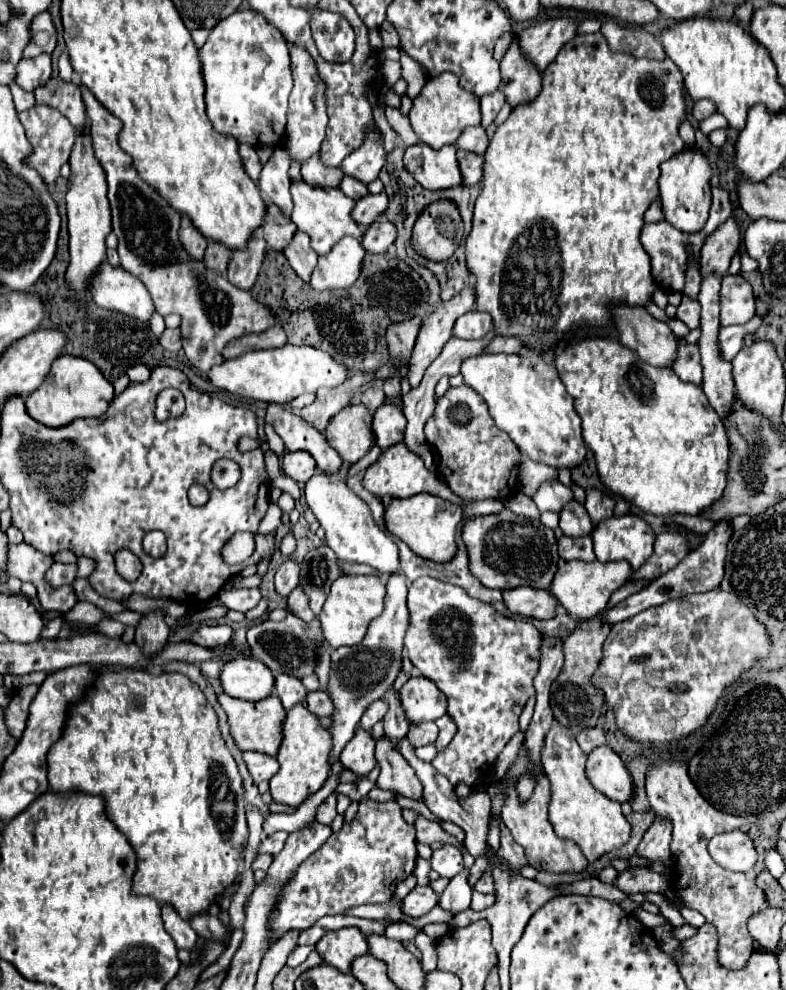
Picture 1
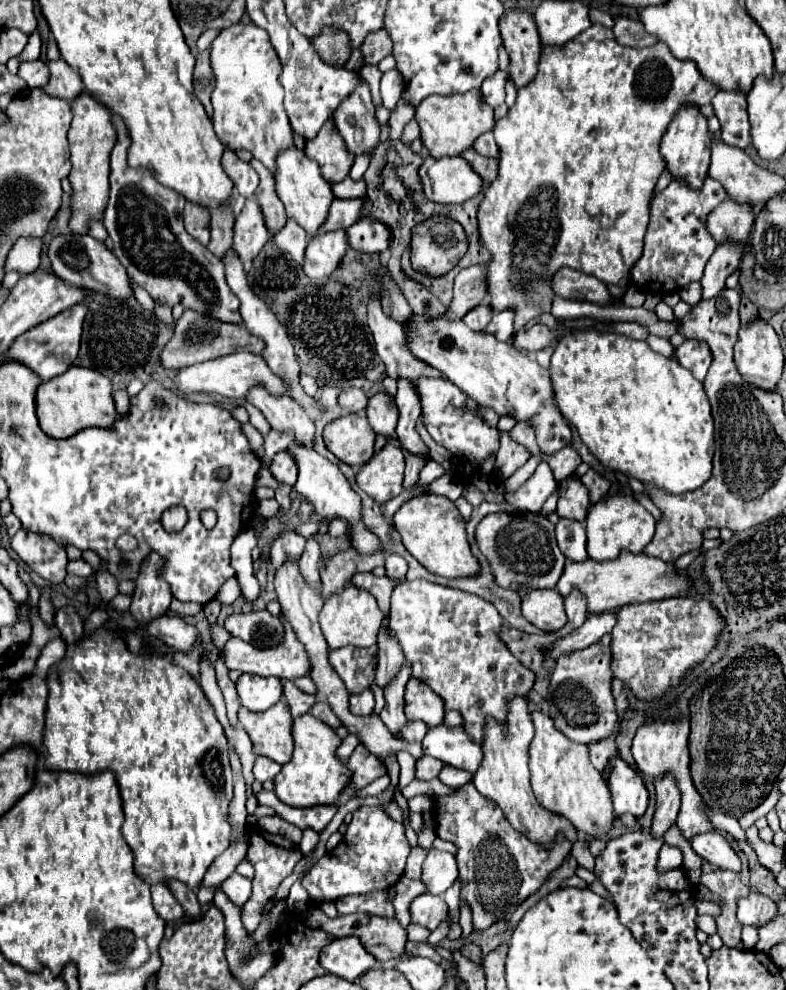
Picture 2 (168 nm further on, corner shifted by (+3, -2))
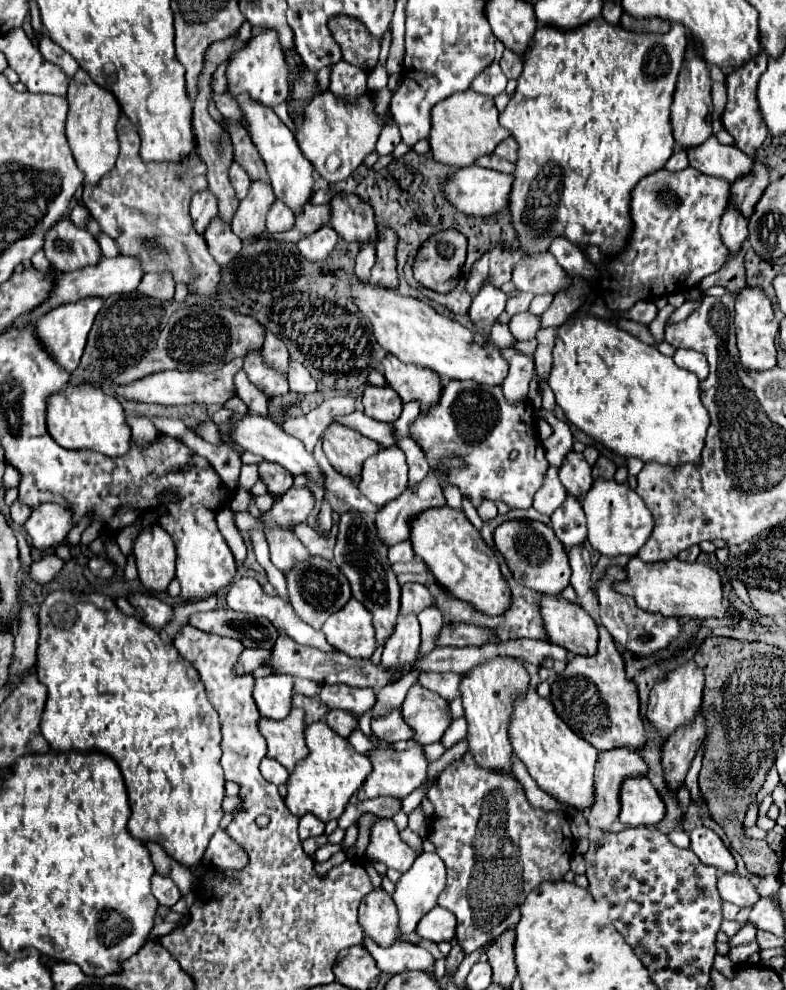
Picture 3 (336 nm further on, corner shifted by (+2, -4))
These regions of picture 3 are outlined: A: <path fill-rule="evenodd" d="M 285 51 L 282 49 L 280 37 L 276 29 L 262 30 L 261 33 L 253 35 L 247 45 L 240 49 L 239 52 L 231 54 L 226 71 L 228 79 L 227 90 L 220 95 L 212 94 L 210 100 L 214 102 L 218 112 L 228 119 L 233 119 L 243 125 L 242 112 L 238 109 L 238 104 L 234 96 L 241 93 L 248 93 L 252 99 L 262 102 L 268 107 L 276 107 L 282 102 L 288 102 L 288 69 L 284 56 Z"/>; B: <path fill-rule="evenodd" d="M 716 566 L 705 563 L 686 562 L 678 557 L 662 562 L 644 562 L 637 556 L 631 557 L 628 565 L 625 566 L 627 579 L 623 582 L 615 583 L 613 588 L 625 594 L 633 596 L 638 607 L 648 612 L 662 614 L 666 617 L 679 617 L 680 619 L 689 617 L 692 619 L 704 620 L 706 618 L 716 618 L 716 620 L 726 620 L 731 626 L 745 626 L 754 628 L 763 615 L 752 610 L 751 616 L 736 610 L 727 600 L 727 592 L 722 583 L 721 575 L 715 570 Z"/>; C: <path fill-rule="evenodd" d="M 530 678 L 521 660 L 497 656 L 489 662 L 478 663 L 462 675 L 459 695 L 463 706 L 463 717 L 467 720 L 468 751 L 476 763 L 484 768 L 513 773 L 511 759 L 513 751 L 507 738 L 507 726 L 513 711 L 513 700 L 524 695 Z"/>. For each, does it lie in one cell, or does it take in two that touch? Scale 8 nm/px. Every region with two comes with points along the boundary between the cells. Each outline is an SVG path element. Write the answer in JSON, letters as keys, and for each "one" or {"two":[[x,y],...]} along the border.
{"A":"one","B":"one","C":"one"}

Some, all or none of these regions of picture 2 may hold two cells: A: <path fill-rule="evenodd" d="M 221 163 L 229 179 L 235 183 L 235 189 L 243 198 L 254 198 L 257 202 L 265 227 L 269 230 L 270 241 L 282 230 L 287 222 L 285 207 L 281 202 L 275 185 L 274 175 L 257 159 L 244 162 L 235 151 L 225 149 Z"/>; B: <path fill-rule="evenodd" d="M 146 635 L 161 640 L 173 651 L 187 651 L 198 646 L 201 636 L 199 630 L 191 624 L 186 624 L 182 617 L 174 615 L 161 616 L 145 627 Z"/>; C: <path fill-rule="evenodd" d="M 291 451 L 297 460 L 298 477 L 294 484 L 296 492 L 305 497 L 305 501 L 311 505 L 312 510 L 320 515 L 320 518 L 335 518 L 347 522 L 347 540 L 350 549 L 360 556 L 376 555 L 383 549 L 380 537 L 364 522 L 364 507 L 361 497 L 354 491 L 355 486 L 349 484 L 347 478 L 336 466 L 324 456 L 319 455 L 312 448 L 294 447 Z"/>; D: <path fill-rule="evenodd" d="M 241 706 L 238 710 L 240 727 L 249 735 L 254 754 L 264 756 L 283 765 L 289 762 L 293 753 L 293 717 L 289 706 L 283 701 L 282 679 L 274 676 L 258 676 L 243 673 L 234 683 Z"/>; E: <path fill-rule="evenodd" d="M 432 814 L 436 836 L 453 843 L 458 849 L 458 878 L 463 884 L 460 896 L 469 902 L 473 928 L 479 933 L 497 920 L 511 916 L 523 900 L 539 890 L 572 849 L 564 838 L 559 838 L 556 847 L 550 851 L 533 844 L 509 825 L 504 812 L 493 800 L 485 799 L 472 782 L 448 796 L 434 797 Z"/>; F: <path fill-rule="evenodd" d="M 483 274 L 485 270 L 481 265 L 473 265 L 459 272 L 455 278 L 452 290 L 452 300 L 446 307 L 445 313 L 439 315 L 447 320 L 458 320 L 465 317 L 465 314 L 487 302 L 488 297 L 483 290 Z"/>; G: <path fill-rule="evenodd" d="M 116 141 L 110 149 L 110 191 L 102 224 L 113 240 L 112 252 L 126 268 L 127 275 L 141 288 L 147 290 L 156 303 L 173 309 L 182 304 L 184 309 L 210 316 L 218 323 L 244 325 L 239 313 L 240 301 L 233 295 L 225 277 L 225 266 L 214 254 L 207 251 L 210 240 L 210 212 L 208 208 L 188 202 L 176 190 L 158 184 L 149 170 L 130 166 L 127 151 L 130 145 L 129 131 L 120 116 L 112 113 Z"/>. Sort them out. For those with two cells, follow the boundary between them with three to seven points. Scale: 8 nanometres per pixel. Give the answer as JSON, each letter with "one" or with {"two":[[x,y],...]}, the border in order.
{"A":{"two":[[250,162],[259,178],[258,186],[253,193],[254,197]]},"B":"one","C":"one","D":{"two":[[282,700],[276,701],[262,711],[250,711],[241,705]]},"E":"one","F":"one","G":{"two":[[186,201],[181,213],[181,222],[184,229],[196,241],[205,246]]}}

